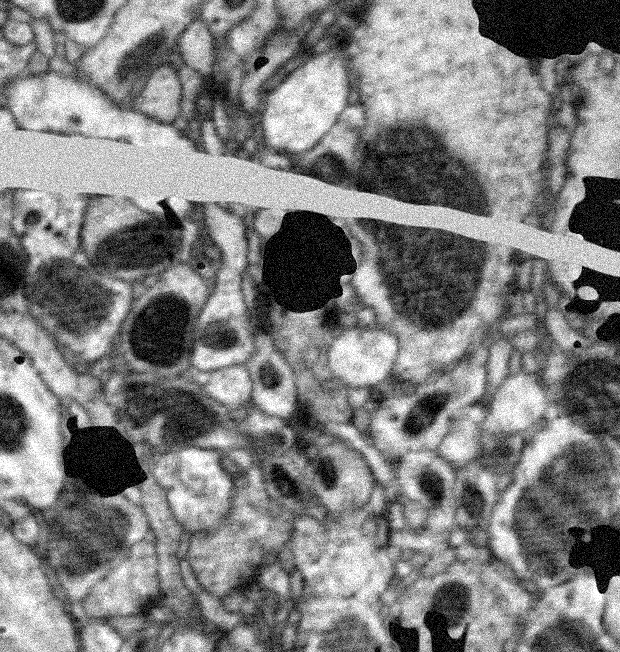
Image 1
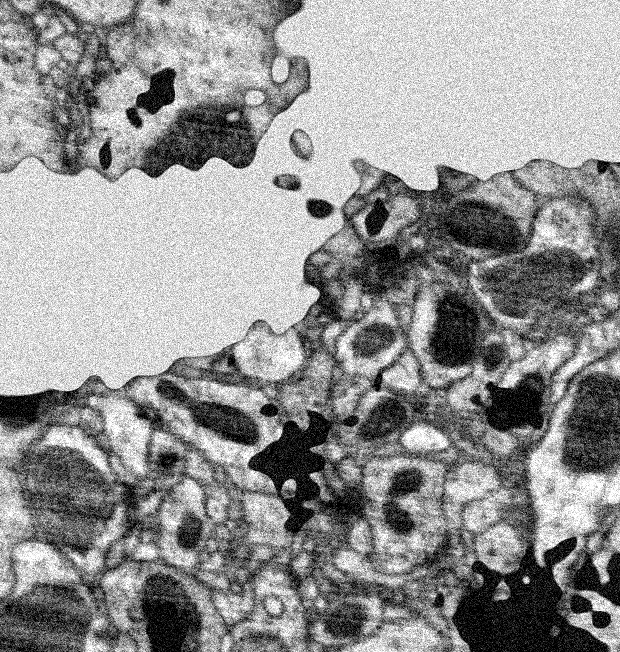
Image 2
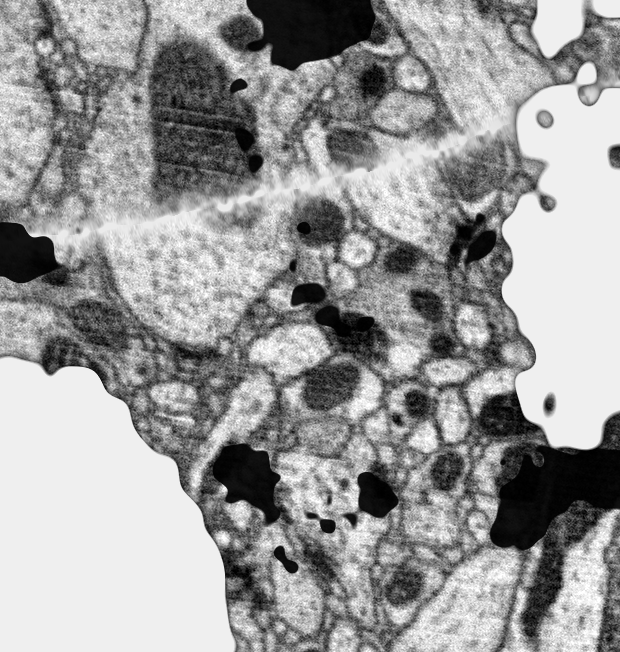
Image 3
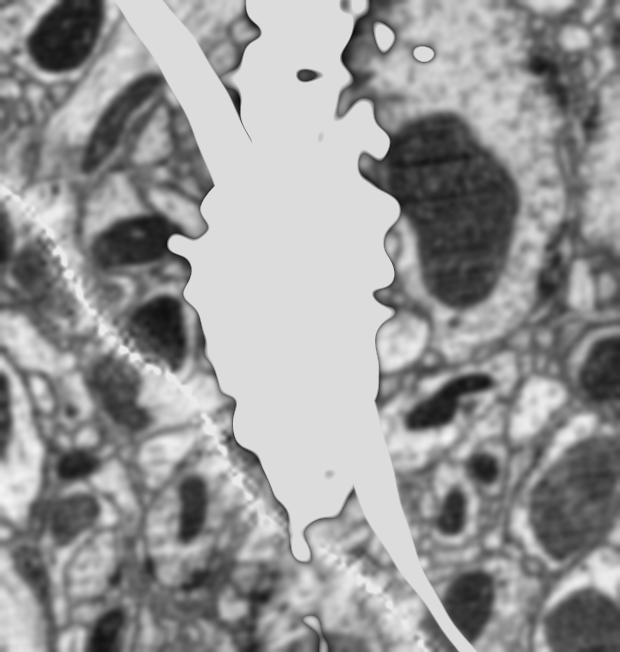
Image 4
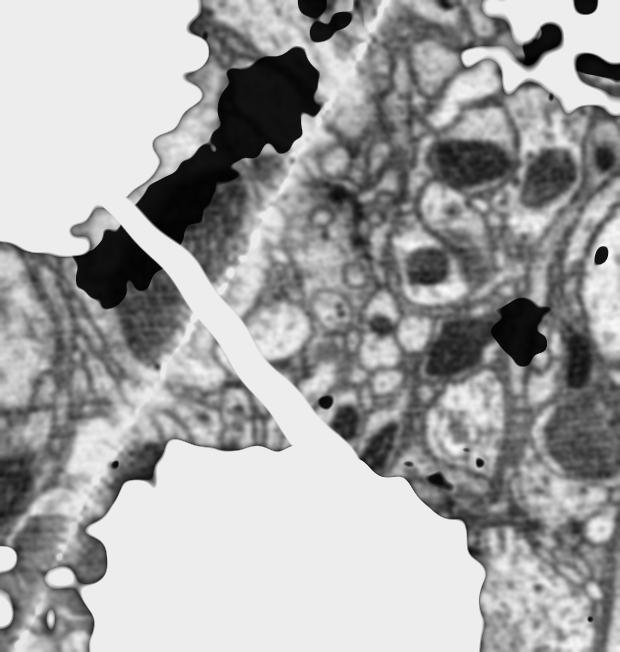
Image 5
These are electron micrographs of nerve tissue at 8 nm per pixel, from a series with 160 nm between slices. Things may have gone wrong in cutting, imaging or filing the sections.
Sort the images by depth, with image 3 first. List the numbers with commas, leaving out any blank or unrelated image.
3, 2, 4, 1, 5

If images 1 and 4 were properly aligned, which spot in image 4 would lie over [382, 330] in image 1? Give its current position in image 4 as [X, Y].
[423, 309]

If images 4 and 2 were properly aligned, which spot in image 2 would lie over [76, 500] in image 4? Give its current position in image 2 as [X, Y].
[511, 495]

